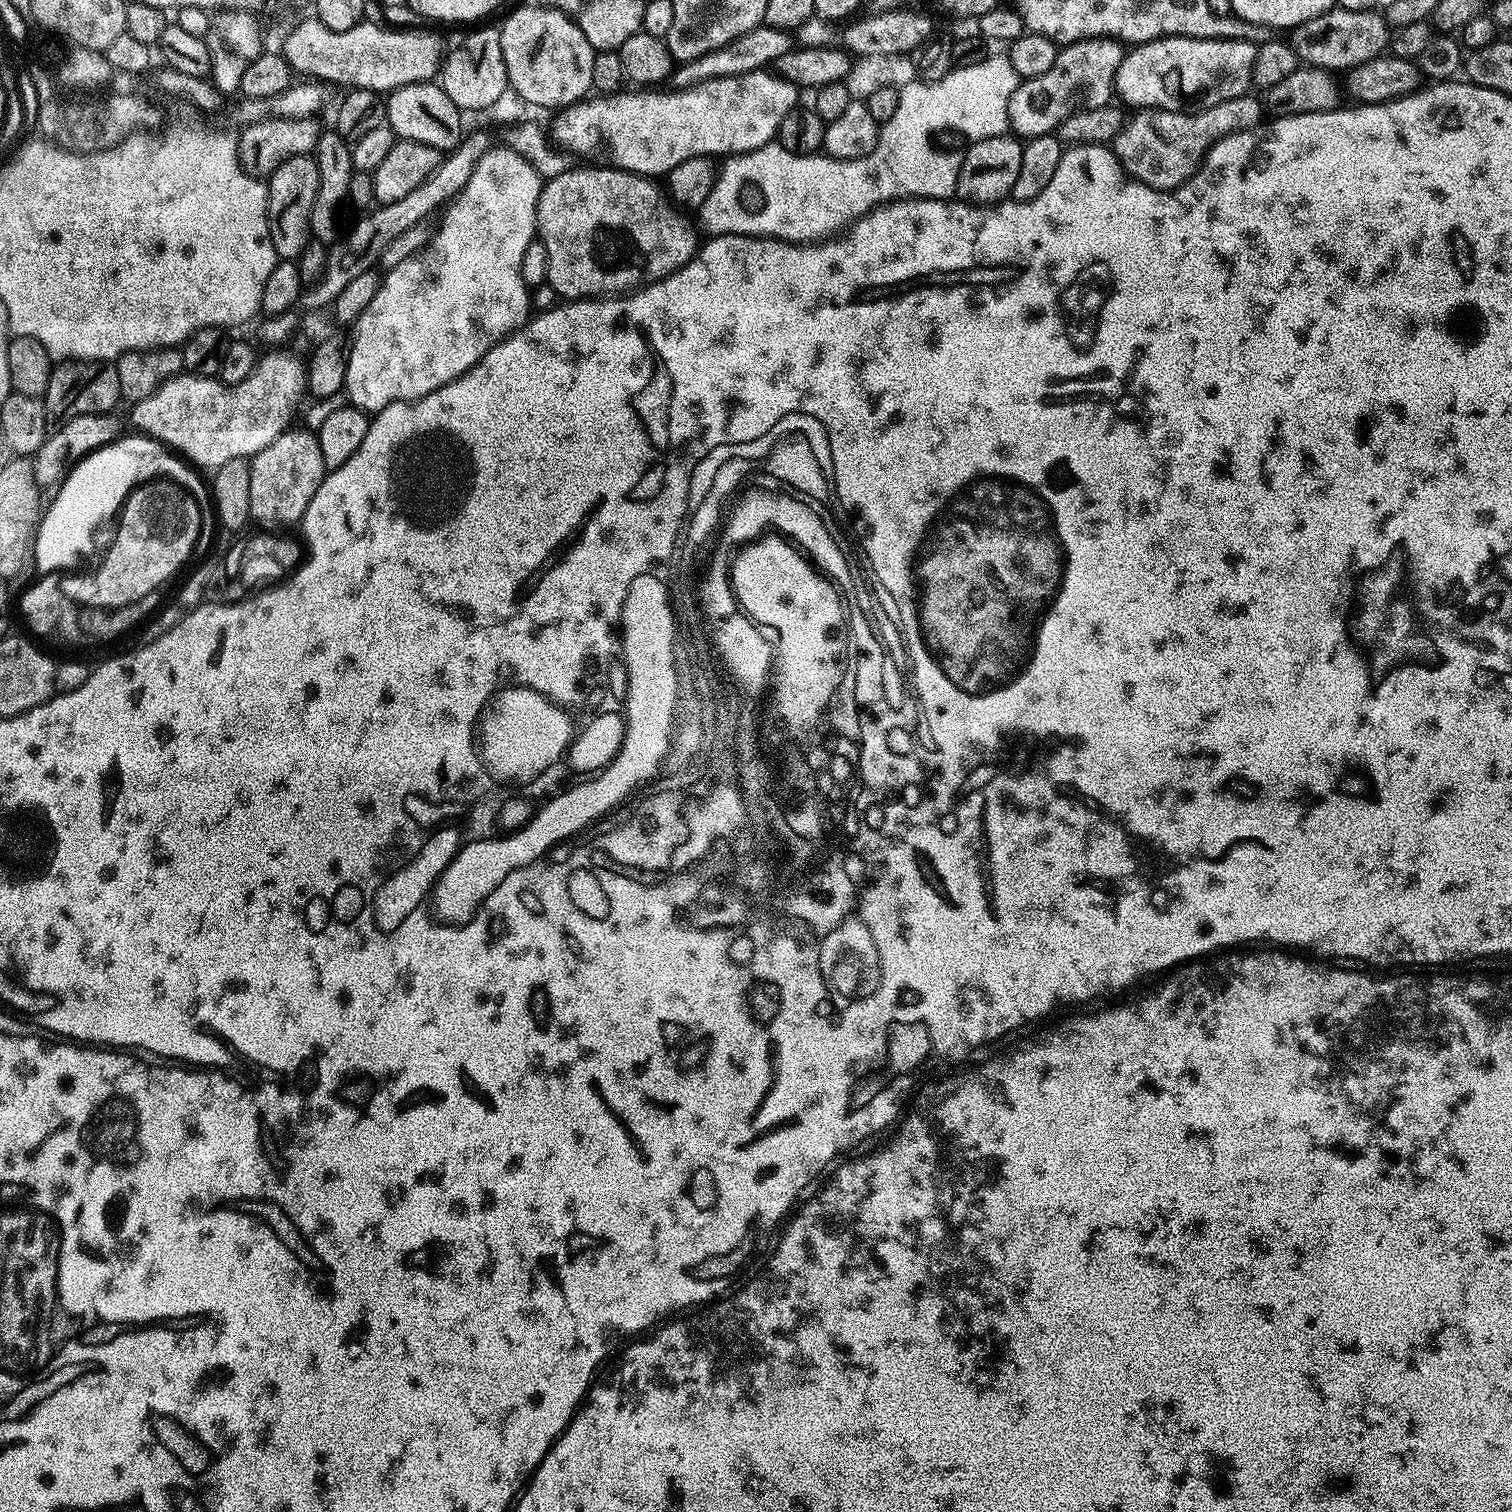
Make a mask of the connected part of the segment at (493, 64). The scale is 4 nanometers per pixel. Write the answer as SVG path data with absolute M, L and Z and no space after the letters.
M499 27L480 28L472 32L456 49L445 55L438 73L438 83L446 98L458 106L461 113L480 112L492 108L509 91L506 58L502 58Z

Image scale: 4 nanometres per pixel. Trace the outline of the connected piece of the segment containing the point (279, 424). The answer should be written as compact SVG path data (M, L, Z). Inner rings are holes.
M268 350L265 356L263 353L256 361L256 369L237 384L221 384L219 379L206 376L175 376L173 380L168 380L161 388L154 390L150 398L135 401L131 405L132 424L136 427L133 429L153 440L159 440L197 469L215 470L231 459L255 456L266 446L270 446L270 442L274 442L274 438L282 435L293 423L292 415L295 414L300 399L305 399L306 396L305 365L301 361L299 364L290 353L280 351L284 350Z

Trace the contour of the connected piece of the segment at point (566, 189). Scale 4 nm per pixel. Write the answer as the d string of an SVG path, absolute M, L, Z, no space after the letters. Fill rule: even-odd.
M573 167L558 174L558 178L547 181L540 190L536 230L538 240L545 244L548 255L546 282L554 286L557 297L571 302L600 298L605 294L624 294L656 280L665 280L672 272L692 261L698 252L697 225L692 225L683 216L683 211L673 207L669 193L661 185L660 189L655 179L639 176L637 172L623 172L620 168L591 167Z

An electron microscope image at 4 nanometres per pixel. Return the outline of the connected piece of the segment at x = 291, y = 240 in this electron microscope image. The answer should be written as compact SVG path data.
M311 155L295 156L278 166L267 177L268 229L274 250L280 260L299 260L306 246L313 239L312 211L318 194L318 166Z

